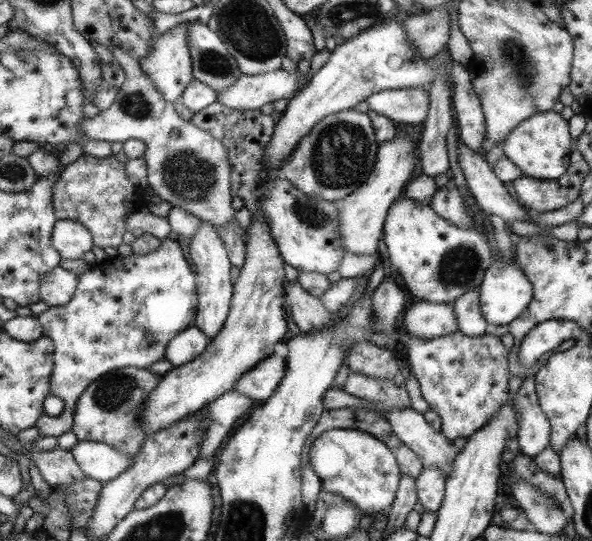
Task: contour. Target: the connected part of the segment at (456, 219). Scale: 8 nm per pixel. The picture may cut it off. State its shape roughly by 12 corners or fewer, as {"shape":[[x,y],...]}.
{"shape":[[451,178],[431,200],[433,211],[459,228],[472,228]]}

